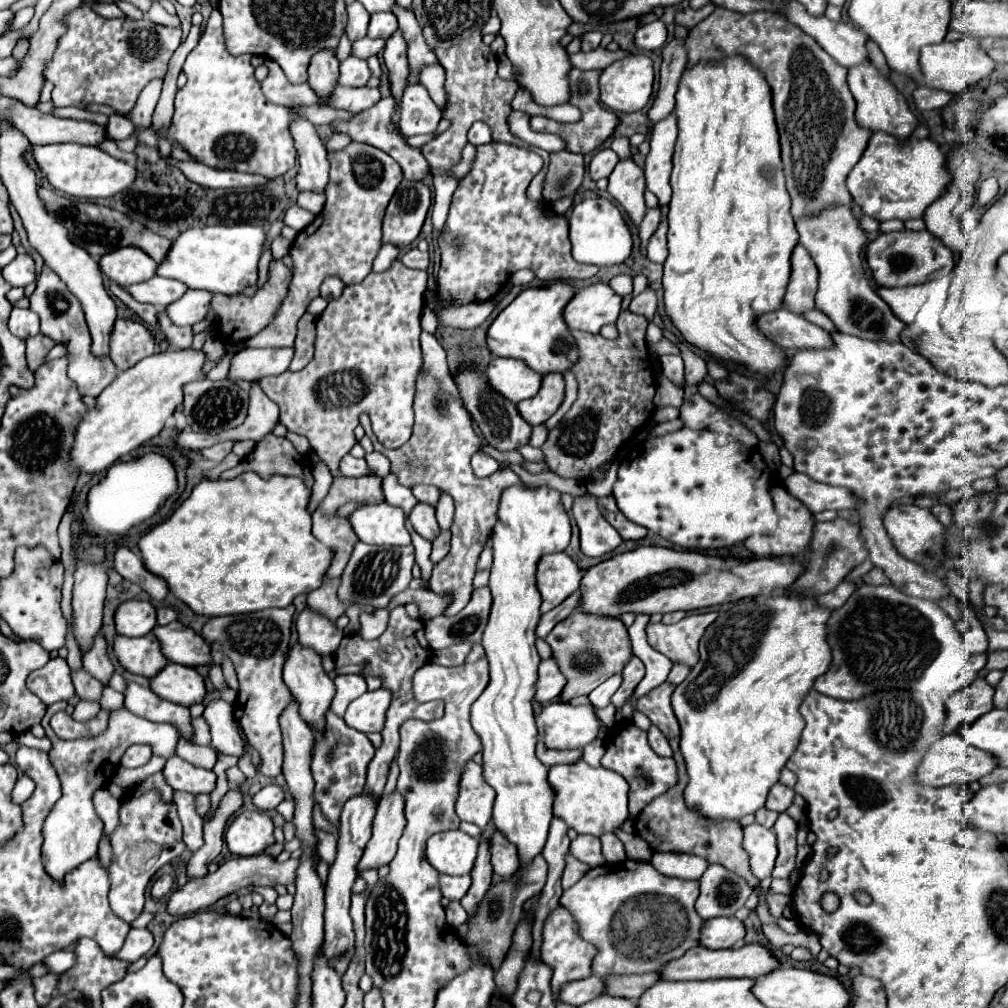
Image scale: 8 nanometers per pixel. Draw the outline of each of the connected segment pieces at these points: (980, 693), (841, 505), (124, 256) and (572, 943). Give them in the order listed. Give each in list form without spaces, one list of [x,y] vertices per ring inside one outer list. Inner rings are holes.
[[[976,677],[972,683],[962,687],[958,693],[954,693],[946,701],[946,723],[942,725],[944,733],[954,733],[960,727],[974,723],[978,717],[994,709],[992,703],[994,697],[994,687],[986,683],[984,677]]]
[[[794,471],[786,479],[782,479],[782,487],[792,497],[802,501],[810,513],[820,513],[824,509],[836,509],[836,511],[852,509],[856,505],[856,501],[852,499],[852,495],[846,489],[816,483],[808,475],[798,473],[798,471]]]
[[[122,247],[106,253],[98,265],[110,281],[122,287],[152,279],[158,269],[158,263],[138,247]]]
[[[556,907],[556,911],[552,911],[552,915],[544,925],[544,943],[542,943],[542,961],[548,967],[552,967],[552,995],[556,1001],[560,995],[560,987],[564,983],[592,975],[590,967],[594,955],[596,947],[590,947],[588,941],[576,935],[576,923],[572,923],[572,915],[568,915],[568,911],[564,911],[562,907]]]

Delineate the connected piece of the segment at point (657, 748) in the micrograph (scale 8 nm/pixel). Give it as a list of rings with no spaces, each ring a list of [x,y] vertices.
[[[656,727],[648,729],[648,743],[650,743],[650,747],[654,749],[656,755],[660,755],[660,757],[672,757],[672,749],[668,745],[668,739]]]

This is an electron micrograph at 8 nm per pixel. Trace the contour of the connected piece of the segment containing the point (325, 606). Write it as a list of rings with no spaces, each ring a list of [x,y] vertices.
[[[324,577],[324,585],[308,595],[308,605],[316,611],[324,611],[324,615],[336,621],[340,615],[344,615],[344,603],[338,599],[336,593],[338,587],[340,587],[340,577],[336,579]]]

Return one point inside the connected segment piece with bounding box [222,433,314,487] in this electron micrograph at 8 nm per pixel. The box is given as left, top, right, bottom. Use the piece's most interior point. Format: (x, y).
(273, 455)

